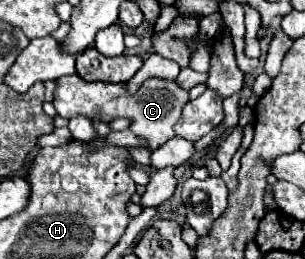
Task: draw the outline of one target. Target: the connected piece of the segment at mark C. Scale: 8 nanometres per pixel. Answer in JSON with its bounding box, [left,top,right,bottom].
[54,75,188,151]

